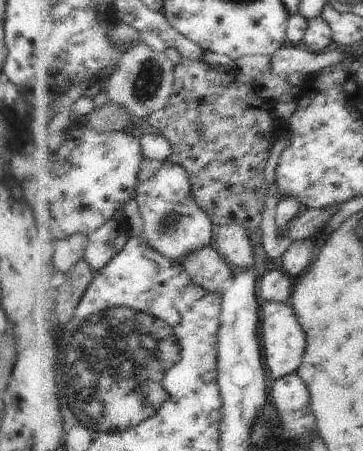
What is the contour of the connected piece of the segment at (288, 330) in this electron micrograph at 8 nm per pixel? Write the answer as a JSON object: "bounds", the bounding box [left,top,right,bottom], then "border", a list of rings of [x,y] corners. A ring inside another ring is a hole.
{"bounds":[263,301,307,381],"border":[[[268,301],[263,305],[263,333],[265,357],[269,369],[271,369],[271,377],[275,381],[279,381],[289,374],[299,371],[299,367],[303,365],[305,359],[305,351],[307,351],[307,333],[295,313],[295,309],[285,302]]]}

